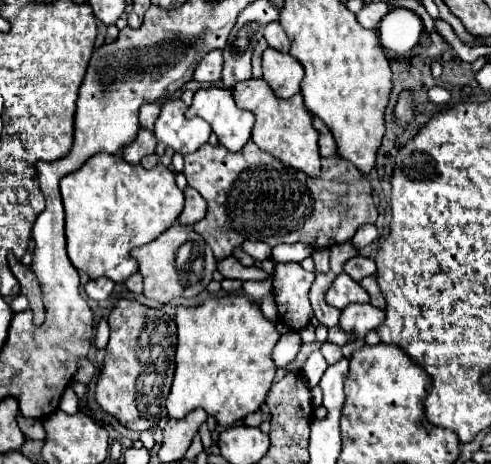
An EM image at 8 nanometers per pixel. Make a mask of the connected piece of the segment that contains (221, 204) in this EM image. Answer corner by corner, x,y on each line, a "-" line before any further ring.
247,142
241,152
229,152
221,144
203,144
197,152
185,156
183,174
187,178
187,184
195,188
209,204
207,216
199,220
193,230
205,238
217,260
229,258
233,250
239,248
245,240
261,240
269,246
277,246
283,242
303,242
313,248
331,248
335,244
351,240
361,226
375,224
377,220
377,208
373,204
373,188
369,180
351,162
339,156
323,158
321,176
311,178
291,166
285,166
271,154
259,150
253,142

